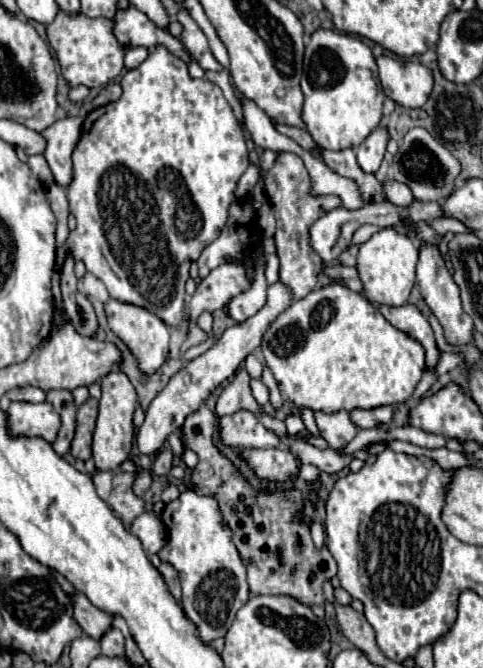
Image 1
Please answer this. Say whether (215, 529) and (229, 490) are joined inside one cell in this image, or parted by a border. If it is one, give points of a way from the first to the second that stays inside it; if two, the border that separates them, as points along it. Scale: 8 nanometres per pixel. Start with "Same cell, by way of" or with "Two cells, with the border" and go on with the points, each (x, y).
Two cells, with the border (199, 493), (203, 496), (212, 496), (217, 500), (221, 507), (224, 523), (229, 525), (230, 531), (233, 531), (234, 543), (237, 547)

